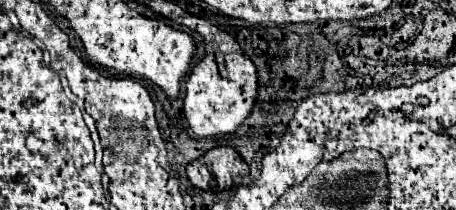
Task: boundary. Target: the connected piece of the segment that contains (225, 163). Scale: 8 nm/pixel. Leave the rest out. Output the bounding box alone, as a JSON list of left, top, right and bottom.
[186,147,250,193]

